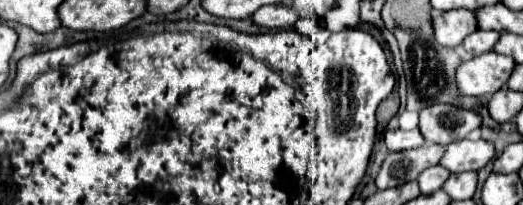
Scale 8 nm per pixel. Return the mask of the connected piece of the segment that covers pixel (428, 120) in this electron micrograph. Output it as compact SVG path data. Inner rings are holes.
M433 104L419 114L419 130L423 138L443 146L463 140L471 130L479 128L479 124L479 114L449 104Z

